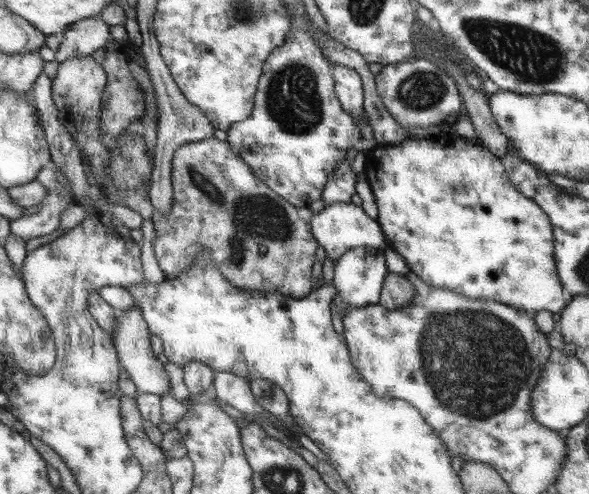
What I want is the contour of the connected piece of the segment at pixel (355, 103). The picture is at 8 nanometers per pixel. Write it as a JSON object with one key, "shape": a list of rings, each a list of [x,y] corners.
{"shape":[[[335,64],[335,72],[334,78],[337,82],[335,84],[335,92],[338,95],[338,99],[342,103],[342,107],[346,109],[348,113],[351,113],[351,116],[354,116],[354,119],[357,122],[359,128],[362,128],[364,125],[364,116],[367,115],[365,113],[364,100],[365,100],[365,85],[362,82],[361,74],[355,72],[354,69],[347,68],[345,66],[339,66],[339,64]]]}

